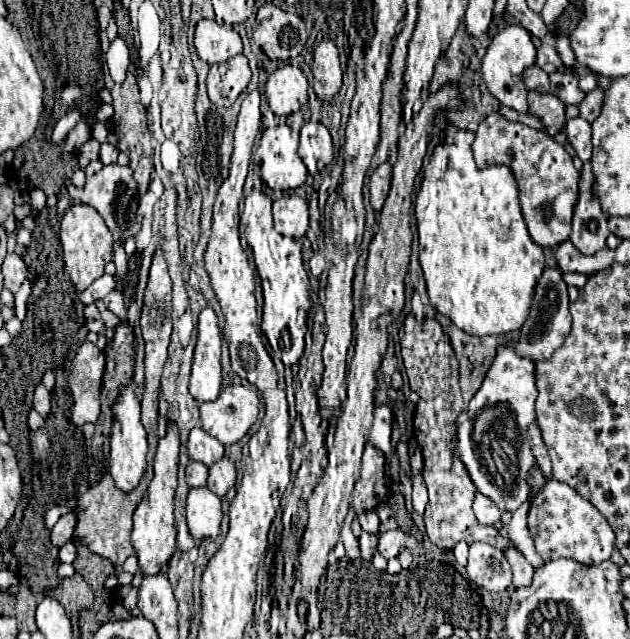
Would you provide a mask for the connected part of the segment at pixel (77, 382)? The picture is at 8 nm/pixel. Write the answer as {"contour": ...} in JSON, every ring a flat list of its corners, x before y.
{"contour":[[84,342,72,362,68,384,74,396,72,422,82,426,84,422,96,422,100,414,100,388,104,376,104,352,92,342]]}

